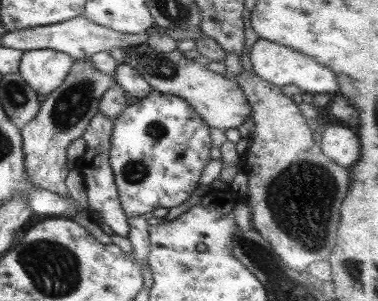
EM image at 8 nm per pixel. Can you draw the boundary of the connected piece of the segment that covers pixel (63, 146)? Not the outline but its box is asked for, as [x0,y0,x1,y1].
[20,61,112,198]

